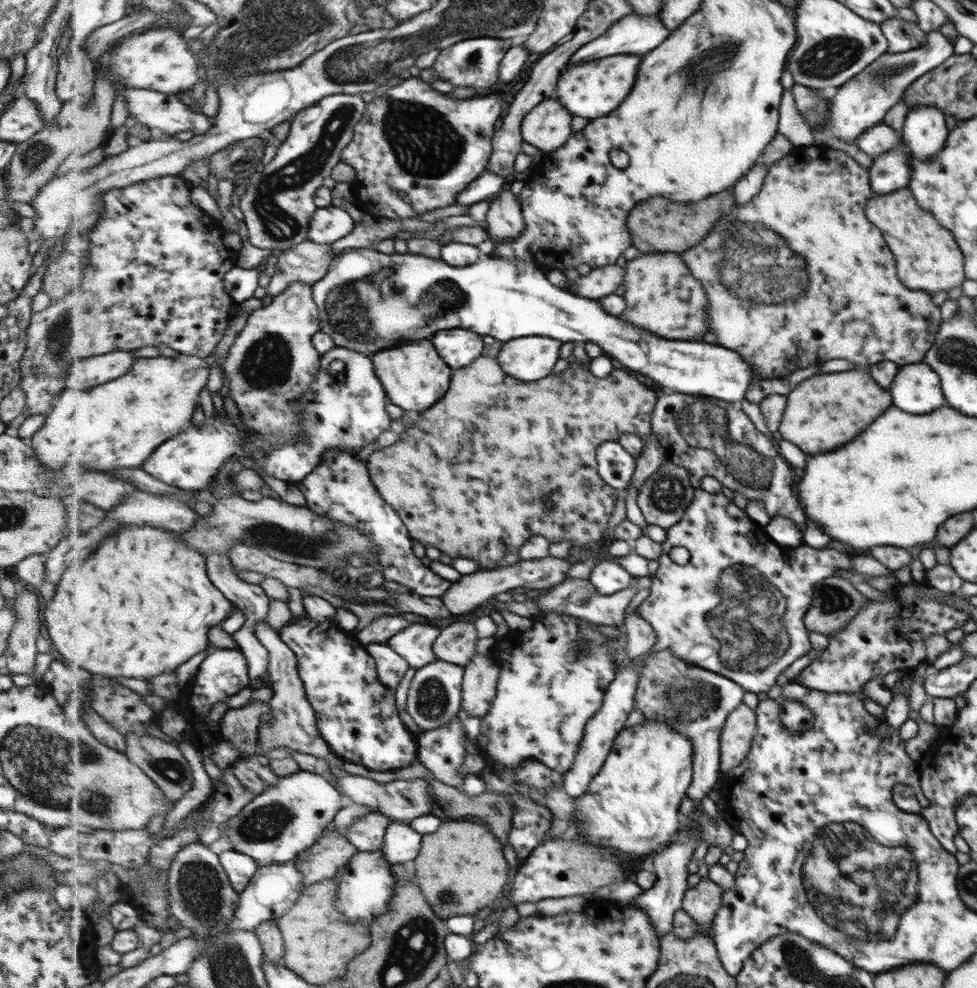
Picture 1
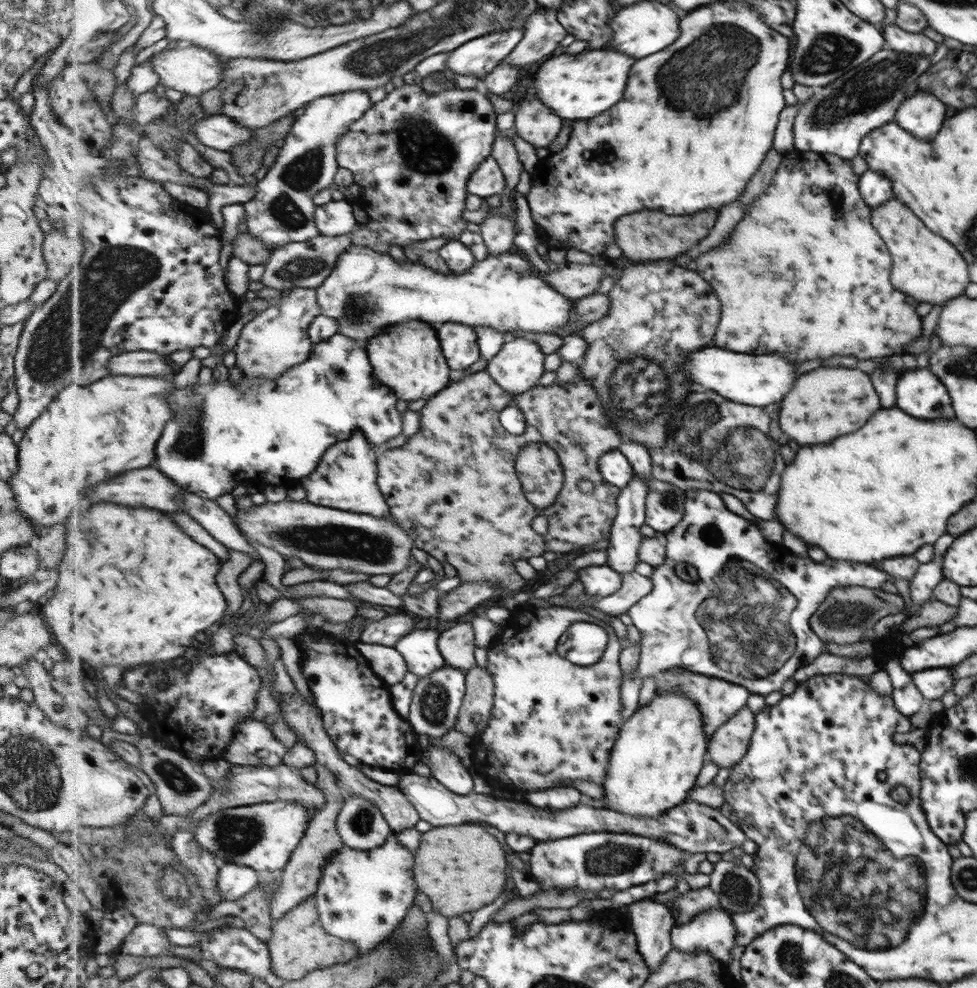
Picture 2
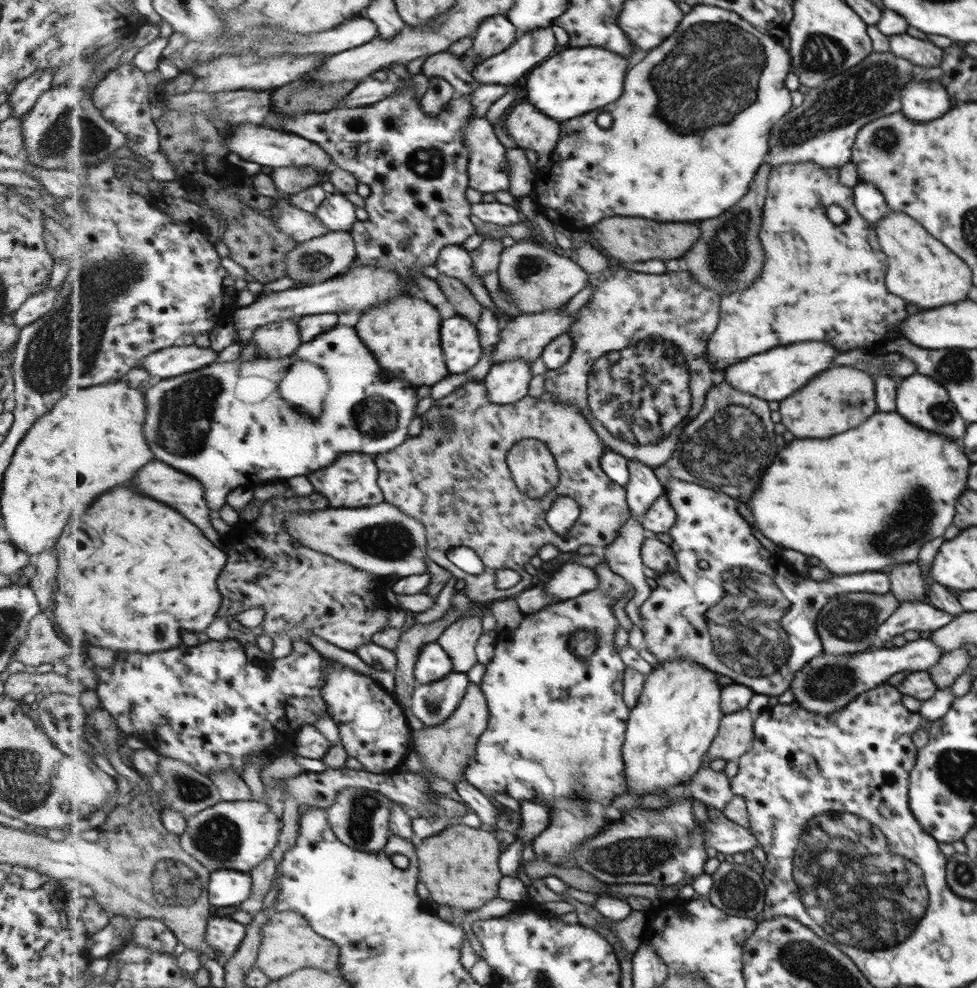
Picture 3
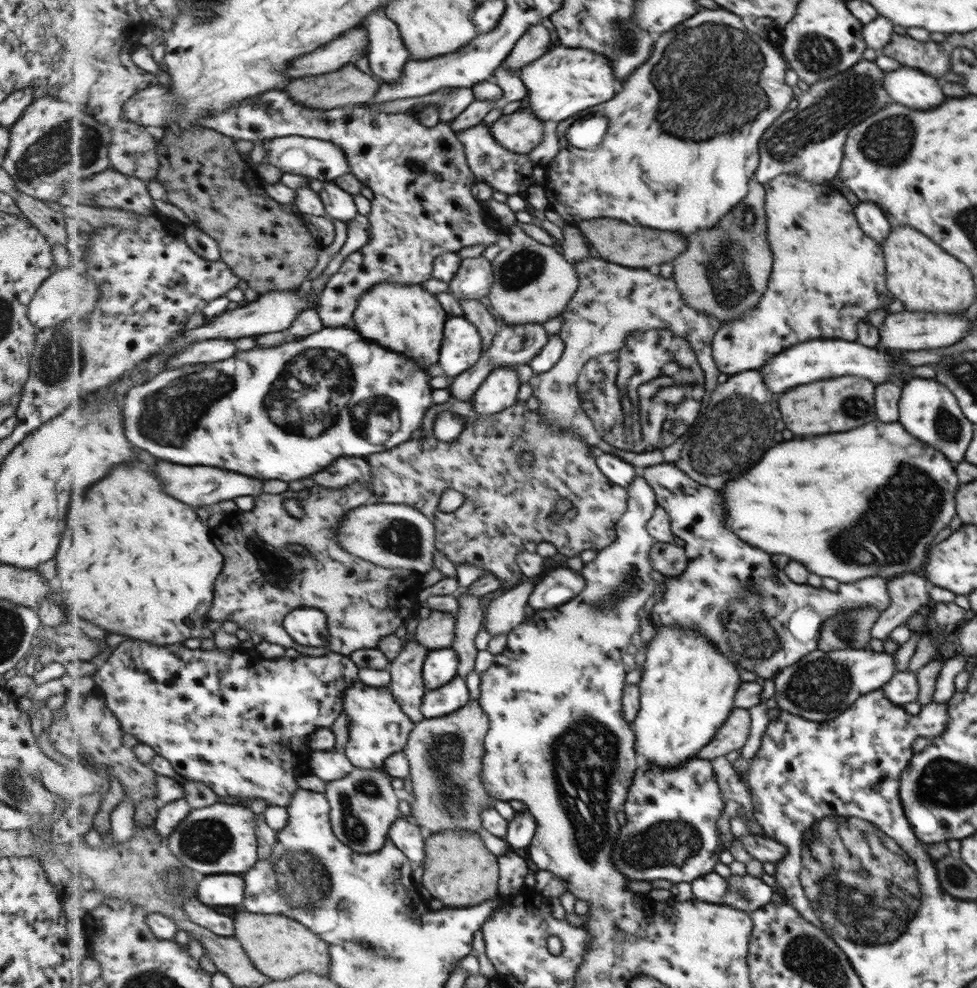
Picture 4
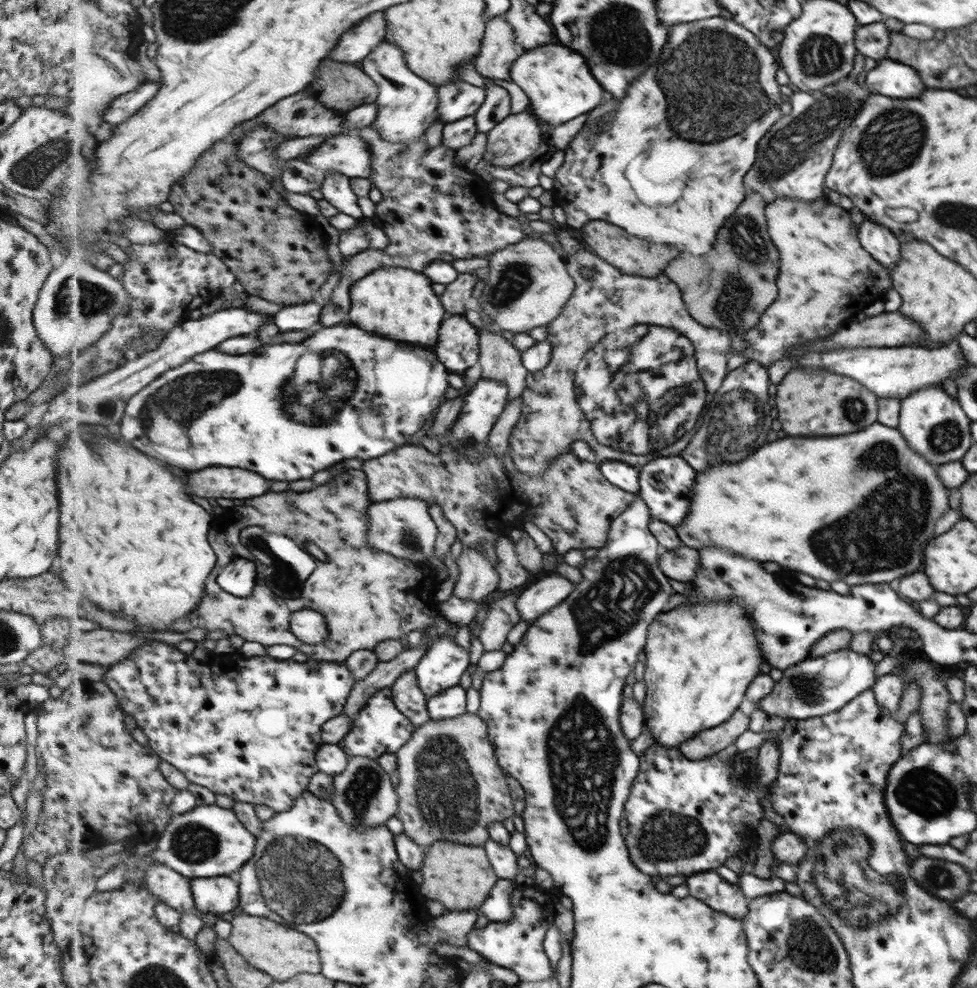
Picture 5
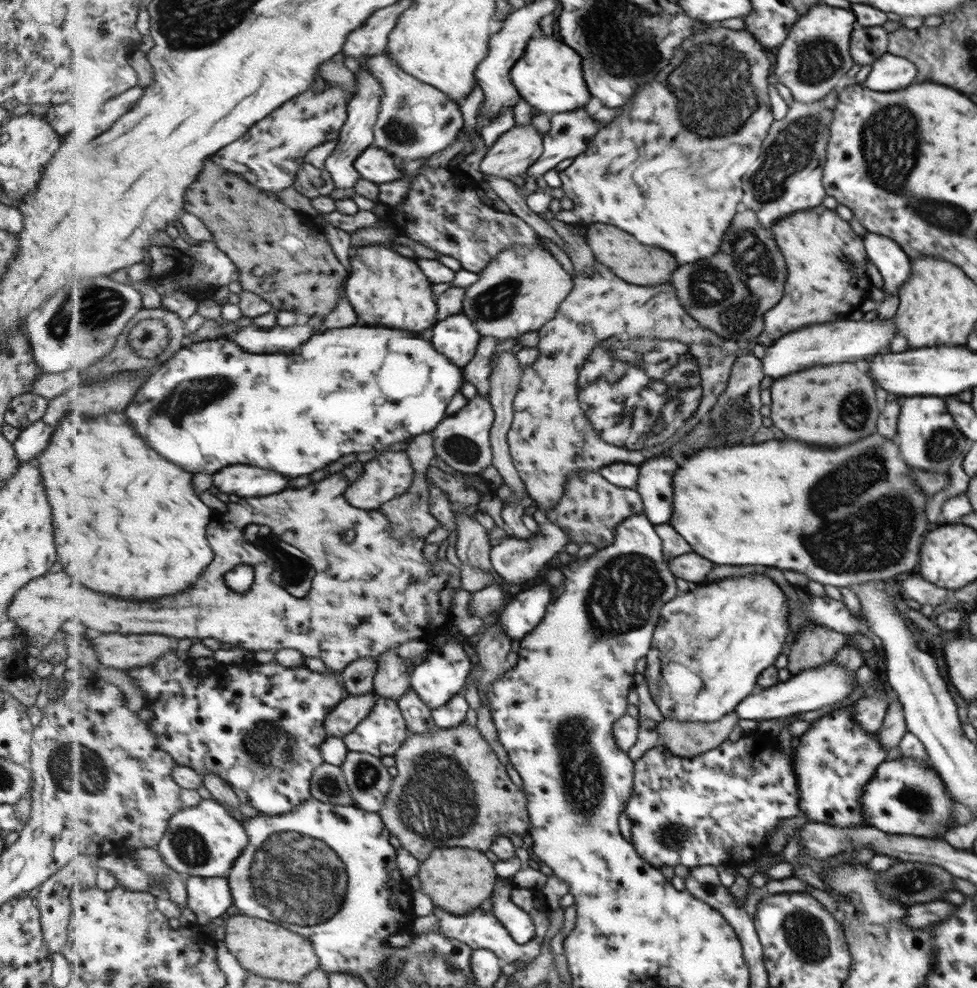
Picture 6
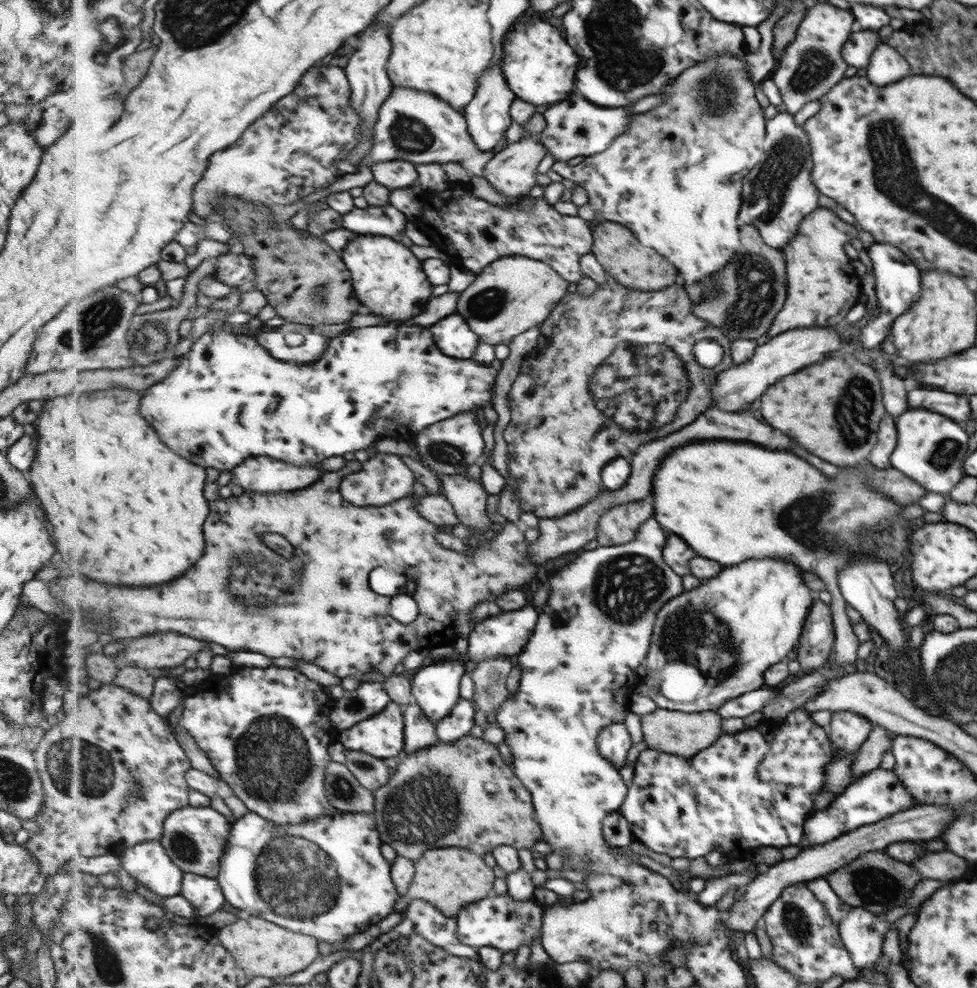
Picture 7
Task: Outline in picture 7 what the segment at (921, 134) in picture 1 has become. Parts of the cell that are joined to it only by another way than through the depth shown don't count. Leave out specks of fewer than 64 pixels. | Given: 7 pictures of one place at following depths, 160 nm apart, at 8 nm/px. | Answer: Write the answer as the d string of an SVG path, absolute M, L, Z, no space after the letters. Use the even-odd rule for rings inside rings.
M878 44L871 53L865 70L866 77L871 78L871 83L875 86L885 86L909 76L910 65L889 46Z

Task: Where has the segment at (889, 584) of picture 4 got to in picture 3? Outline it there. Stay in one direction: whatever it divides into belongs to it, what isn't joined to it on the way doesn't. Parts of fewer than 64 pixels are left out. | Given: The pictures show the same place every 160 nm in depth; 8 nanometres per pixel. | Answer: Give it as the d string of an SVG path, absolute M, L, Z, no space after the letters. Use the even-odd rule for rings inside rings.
M907 562L901 565L891 566L891 570L887 570L890 592L895 600L901 601L923 601L925 596L924 582L922 581L922 570L915 562Z

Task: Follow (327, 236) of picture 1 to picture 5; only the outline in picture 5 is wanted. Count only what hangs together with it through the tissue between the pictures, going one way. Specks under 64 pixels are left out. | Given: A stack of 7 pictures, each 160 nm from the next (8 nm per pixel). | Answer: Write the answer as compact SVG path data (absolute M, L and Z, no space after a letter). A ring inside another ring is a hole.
M330 172L326 175L325 182L320 188L323 198L327 199L332 206L341 213L363 220L363 212L357 202L358 194L355 194L350 176L340 172Z

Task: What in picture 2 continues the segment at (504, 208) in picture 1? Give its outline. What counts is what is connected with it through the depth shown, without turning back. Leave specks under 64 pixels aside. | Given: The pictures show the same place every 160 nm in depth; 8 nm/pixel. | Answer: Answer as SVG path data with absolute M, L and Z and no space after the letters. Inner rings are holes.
M493 214L480 224L484 244L489 251L488 256L499 256L506 252L515 251L515 237L517 236L516 222L509 216Z

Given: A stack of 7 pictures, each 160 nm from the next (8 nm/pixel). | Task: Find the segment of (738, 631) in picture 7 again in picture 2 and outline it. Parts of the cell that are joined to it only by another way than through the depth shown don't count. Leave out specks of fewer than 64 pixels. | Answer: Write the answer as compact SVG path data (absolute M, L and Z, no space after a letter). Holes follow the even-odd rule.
M686 691L665 692L665 695L654 696L649 704L639 708L623 724L622 733L614 746L609 776L603 784L604 808L641 818L659 818L686 801L699 778L699 772L709 759L711 742L706 728L703 710L699 709L699 704Z

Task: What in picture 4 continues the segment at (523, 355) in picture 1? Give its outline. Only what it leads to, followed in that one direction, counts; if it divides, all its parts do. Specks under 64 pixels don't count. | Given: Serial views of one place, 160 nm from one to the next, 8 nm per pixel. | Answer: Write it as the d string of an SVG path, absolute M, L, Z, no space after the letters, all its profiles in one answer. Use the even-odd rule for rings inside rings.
M497 367L474 394L475 410L483 417L491 417L518 402L521 379L515 369Z

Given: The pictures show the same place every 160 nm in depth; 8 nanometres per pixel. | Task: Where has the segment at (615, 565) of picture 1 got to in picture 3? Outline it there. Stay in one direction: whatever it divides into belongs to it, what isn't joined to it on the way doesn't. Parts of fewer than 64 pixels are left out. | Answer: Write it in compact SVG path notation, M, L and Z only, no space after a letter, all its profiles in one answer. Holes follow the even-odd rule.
M574 561L563 565L545 584L545 590L556 598L556 602L577 598L599 587L598 572Z

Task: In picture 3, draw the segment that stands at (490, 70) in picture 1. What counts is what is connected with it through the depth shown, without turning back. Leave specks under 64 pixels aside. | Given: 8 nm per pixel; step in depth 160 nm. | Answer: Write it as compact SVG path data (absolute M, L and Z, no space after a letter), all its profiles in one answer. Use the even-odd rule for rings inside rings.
M496 14L483 22L475 37L473 45L468 52L468 58L482 56L491 58L496 54L505 52L518 40L518 28L507 16Z

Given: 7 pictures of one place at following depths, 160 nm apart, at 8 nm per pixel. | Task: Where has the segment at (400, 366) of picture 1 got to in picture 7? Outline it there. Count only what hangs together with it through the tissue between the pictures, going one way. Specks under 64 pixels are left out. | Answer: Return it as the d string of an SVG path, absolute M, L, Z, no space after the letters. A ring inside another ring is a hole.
M361 235L342 250L342 257L354 280L356 297L363 302L365 312L388 318L391 323L405 323L427 310L433 288L419 260L404 239L382 235Z

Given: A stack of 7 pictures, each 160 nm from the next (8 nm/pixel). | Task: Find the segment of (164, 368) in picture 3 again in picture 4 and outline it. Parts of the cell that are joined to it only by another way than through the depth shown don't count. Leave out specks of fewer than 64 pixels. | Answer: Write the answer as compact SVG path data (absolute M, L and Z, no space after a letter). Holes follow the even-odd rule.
M213 339L204 340L205 342L197 342L191 348L183 348L181 352L177 352L171 360L166 362L165 370L175 370L183 368L188 364L199 364L201 362L219 362L236 356L237 345L231 339Z

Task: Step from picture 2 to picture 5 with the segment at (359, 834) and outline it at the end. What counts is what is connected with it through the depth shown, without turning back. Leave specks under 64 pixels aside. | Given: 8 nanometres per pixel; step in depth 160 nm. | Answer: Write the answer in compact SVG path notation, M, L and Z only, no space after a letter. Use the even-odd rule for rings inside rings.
M351 757L347 769L334 776L334 797L332 803L337 807L339 816L349 827L373 829L381 827L399 810L399 797L391 778L379 764L378 760L368 757Z

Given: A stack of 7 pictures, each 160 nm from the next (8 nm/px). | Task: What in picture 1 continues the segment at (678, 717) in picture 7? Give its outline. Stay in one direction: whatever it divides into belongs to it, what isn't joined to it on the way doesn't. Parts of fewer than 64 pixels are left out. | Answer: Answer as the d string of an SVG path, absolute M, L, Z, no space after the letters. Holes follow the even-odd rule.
M739 705L729 714L720 745L723 772L732 771L746 759L755 732L756 717L750 707Z

